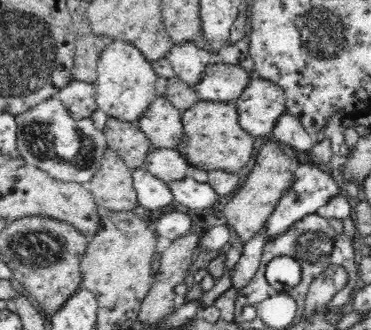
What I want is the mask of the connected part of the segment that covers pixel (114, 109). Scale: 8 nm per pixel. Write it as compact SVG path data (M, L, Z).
M114 40L100 51L99 61L97 61L97 71L93 80L95 89L95 104L108 116L121 118L130 122L138 120L143 112L156 98L157 73L151 67L151 63L143 53L127 41Z

